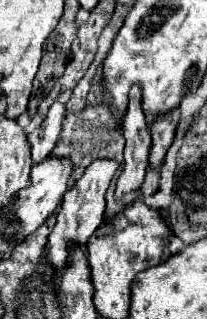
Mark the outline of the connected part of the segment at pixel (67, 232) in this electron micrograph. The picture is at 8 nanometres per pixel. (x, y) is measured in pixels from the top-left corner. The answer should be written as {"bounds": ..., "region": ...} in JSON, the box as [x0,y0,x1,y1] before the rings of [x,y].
{"bounds":[46,160,120,272],"region":[[[96,160],[84,170],[84,174],[76,182],[76,186],[64,194],[62,206],[58,210],[56,226],[54,226],[52,234],[48,236],[48,244],[46,244],[46,256],[48,256],[48,264],[52,270],[60,272],[62,268],[66,268],[70,242],[74,242],[78,246],[86,246],[88,240],[92,238],[92,234],[104,222],[104,208],[106,208],[104,194],[106,194],[114,174],[118,172],[118,168],[120,168],[120,164],[116,160]]]}

